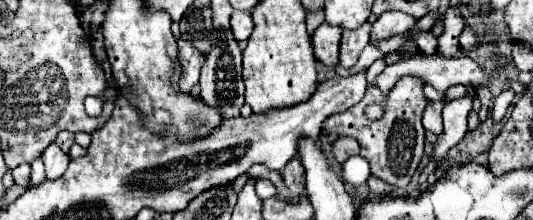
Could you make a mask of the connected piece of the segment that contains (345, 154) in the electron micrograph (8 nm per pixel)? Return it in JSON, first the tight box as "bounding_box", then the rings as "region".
{"bounding_box":[333,136,359,164],"region":[[[349,136],[337,138],[337,140],[333,142],[333,154],[335,154],[335,160],[343,164],[349,156],[359,154],[359,142],[357,142],[355,138],[349,138]]]}

